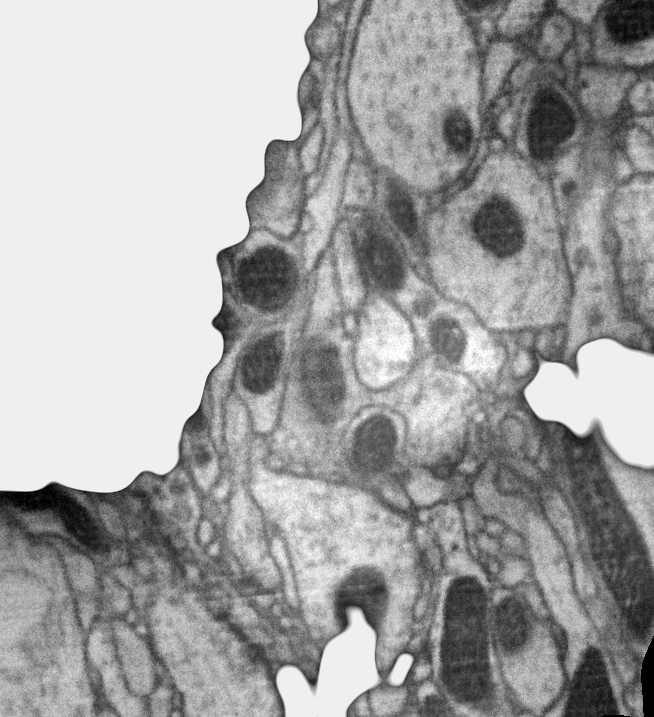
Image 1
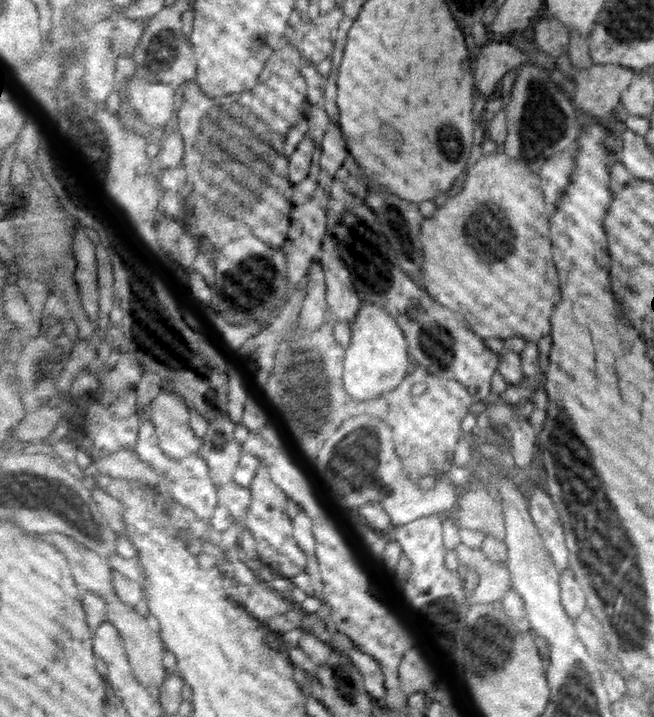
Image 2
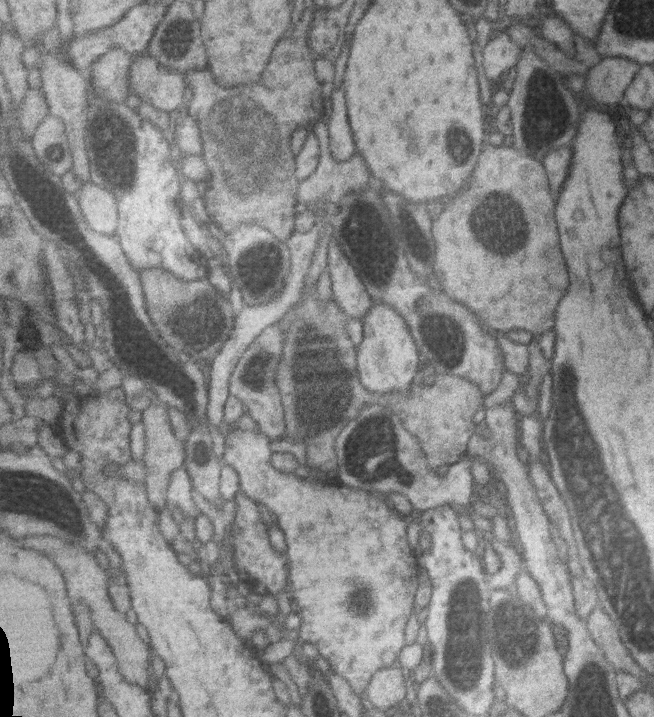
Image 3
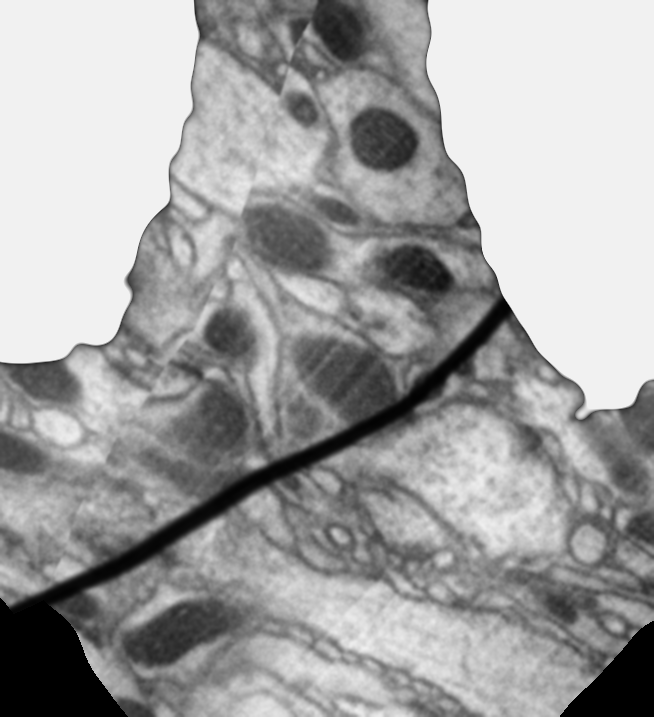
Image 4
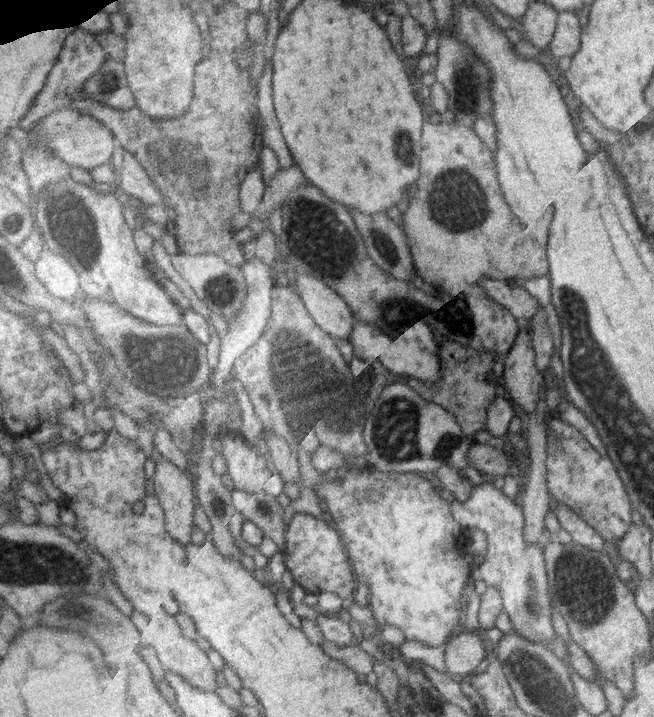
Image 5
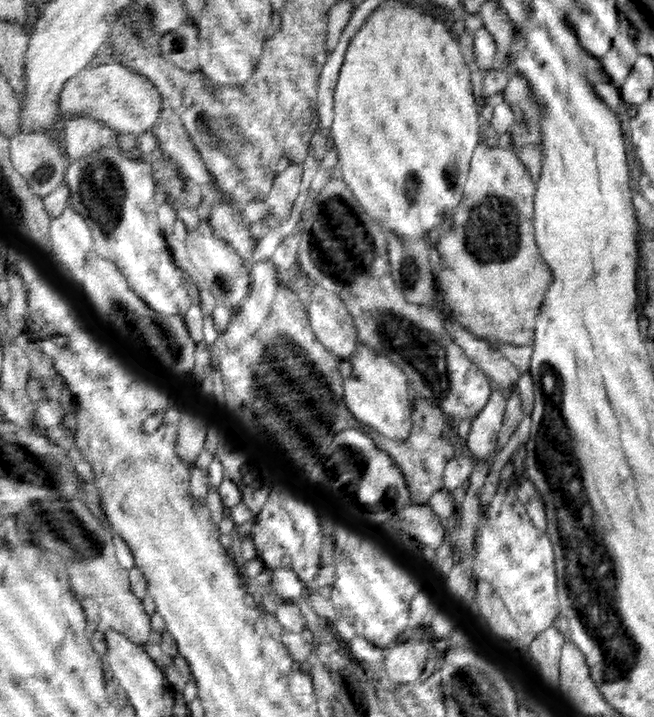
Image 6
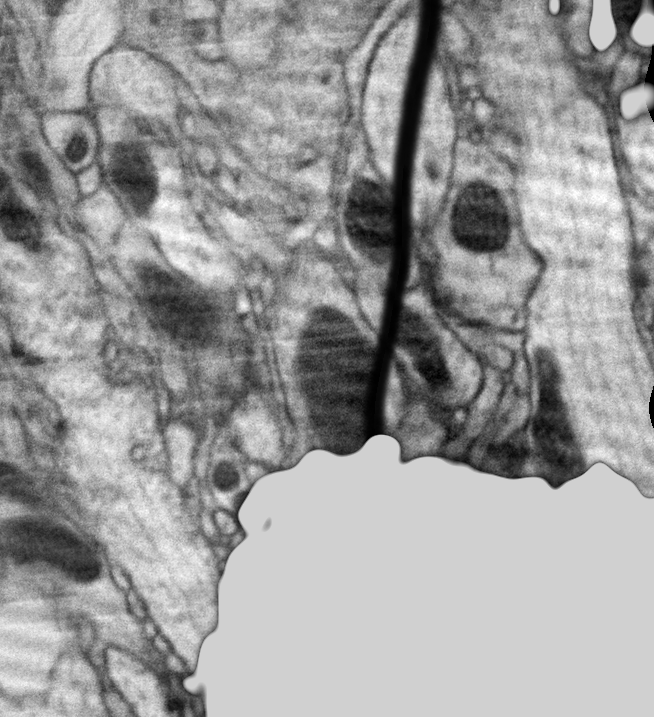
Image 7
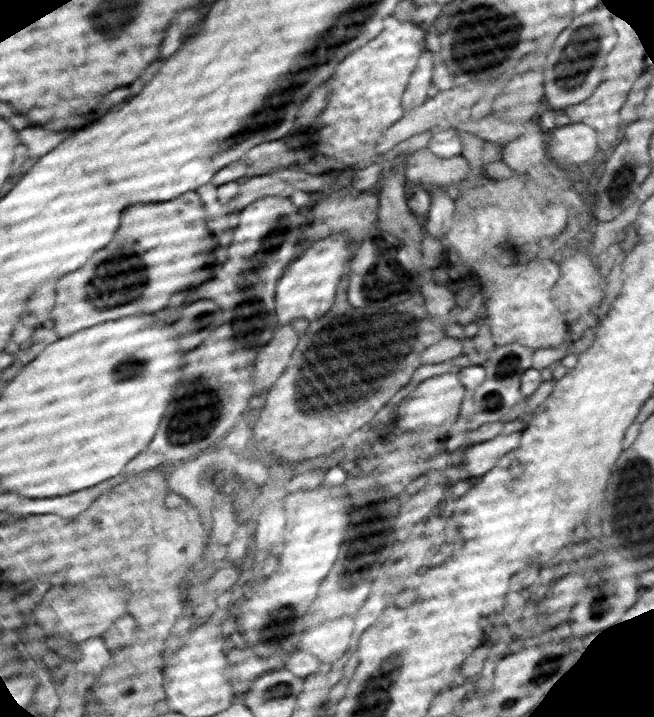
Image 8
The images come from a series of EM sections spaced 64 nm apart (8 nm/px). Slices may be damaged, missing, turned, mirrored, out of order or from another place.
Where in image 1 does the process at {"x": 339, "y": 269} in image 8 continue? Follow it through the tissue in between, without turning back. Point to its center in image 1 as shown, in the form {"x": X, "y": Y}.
{"x": 386, "y": 343}

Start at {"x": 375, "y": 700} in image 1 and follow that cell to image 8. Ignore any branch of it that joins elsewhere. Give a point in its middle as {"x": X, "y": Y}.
{"x": 574, "y": 143}

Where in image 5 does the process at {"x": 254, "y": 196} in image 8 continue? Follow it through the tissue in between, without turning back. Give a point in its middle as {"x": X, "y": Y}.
{"x": 522, "y": 379}

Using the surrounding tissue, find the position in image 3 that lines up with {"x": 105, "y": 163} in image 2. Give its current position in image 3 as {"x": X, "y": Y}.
{"x": 130, "y": 144}

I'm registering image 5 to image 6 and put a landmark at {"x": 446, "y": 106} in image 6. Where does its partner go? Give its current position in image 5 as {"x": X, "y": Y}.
{"x": 383, "y": 92}

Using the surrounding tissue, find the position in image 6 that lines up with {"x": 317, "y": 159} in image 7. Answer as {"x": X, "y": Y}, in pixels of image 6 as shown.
{"x": 285, "y": 171}

